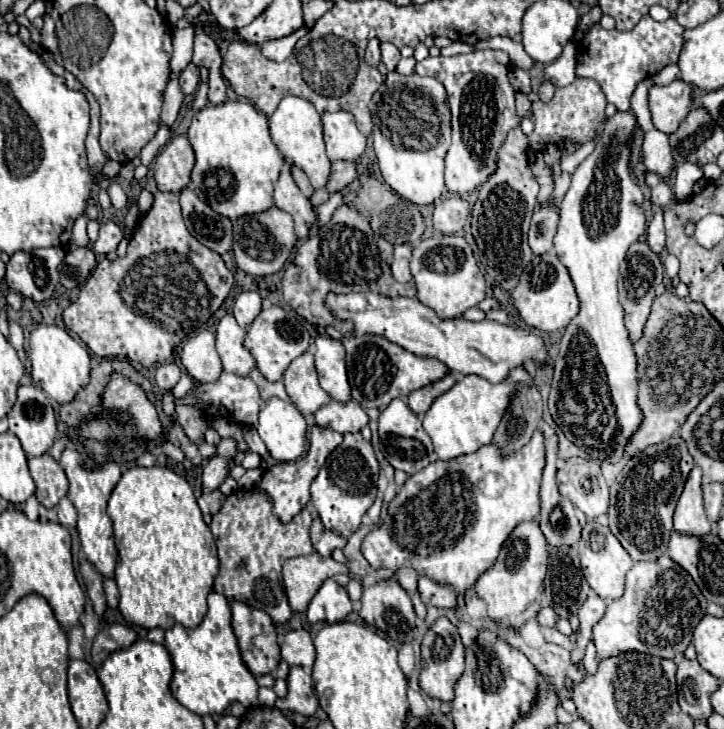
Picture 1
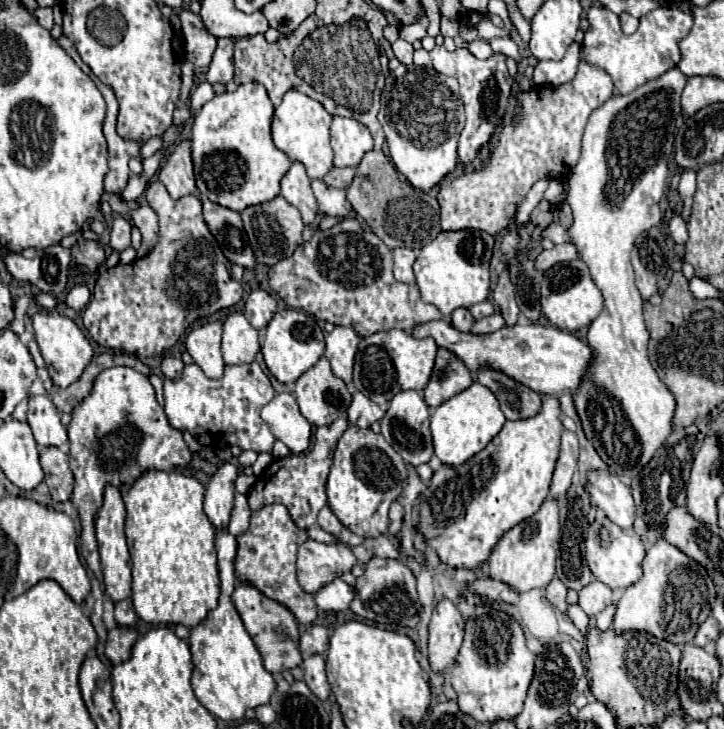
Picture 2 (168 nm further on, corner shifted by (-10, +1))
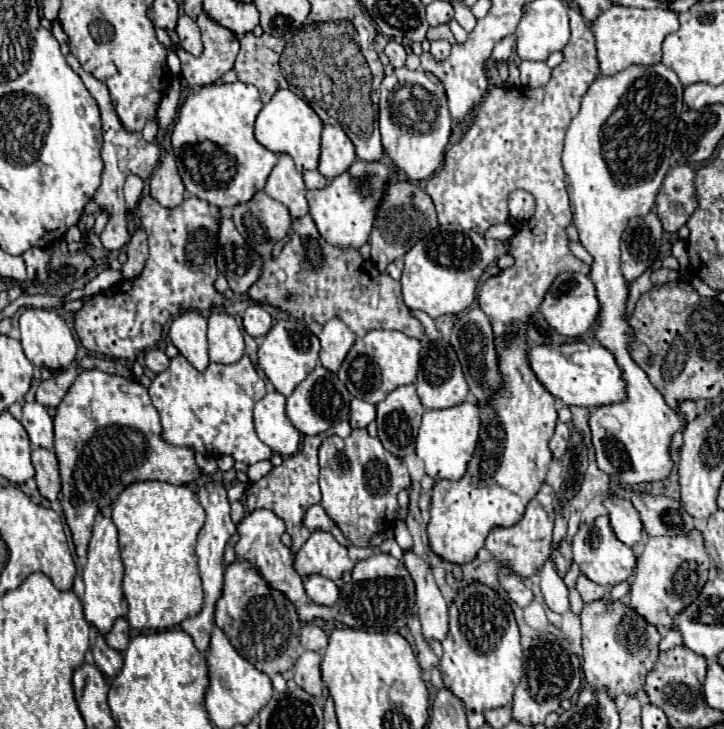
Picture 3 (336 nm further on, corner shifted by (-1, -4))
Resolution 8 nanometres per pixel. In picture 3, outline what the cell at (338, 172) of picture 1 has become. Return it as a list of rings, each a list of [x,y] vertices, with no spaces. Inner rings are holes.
[[[305,171],[303,181],[305,181],[307,189],[323,189],[327,185],[327,179],[319,171]]]

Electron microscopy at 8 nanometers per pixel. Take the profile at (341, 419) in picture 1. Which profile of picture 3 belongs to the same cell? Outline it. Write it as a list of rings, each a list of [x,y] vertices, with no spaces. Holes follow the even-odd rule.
[[[361,399],[351,401],[351,419],[349,419],[351,427],[367,427],[373,419],[375,419],[375,405]]]

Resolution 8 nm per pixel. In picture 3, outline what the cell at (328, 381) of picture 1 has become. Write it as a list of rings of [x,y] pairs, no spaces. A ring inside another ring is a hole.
[[[341,319],[327,321],[319,335],[319,341],[321,341],[319,357],[321,357],[323,367],[327,367],[329,371],[337,371],[341,367],[345,355],[353,347],[355,339],[357,339],[357,335]]]

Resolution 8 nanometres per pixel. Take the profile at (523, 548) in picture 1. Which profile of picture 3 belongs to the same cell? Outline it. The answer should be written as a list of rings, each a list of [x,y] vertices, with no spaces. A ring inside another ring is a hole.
[[[543,483],[539,493],[529,501],[523,517],[511,527],[495,527],[491,529],[485,547],[493,553],[495,559],[509,559],[511,569],[519,577],[533,577],[535,569],[543,567],[545,559],[551,555],[551,531],[553,531],[553,505],[555,491]]]

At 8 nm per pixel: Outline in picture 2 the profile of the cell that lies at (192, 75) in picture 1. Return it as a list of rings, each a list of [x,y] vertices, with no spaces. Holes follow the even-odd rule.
[[[180,10],[180,20],[182,20],[184,38],[186,38],[184,54],[194,64],[194,74],[200,76],[210,66],[210,60],[216,48],[216,38],[206,32],[198,14],[190,10]]]

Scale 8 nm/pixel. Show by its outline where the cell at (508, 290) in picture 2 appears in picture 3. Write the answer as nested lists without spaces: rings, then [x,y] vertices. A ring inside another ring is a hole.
[[[569,1],[569,19],[571,19],[571,39],[567,47],[563,49],[563,61],[553,69],[551,79],[547,85],[539,89],[503,89],[503,87],[491,87],[481,105],[477,105],[477,115],[473,125],[461,135],[457,143],[453,143],[445,153],[445,165],[439,173],[435,173],[429,181],[425,191],[435,203],[439,223],[455,223],[467,229],[473,229],[477,233],[483,233],[487,227],[495,223],[509,221],[509,209],[507,209],[507,195],[515,189],[525,189],[533,193],[535,197],[535,213],[533,217],[523,225],[523,229],[517,229],[509,239],[505,239],[505,245],[509,247],[509,255],[515,259],[513,267],[503,269],[499,275],[489,277],[481,291],[479,291],[479,307],[489,317],[493,335],[495,335],[495,351],[499,359],[499,373],[503,379],[501,391],[491,395],[491,399],[481,409],[481,429],[479,429],[479,445],[475,449],[475,455],[469,463],[469,469],[463,479],[459,481],[437,481],[433,487],[431,497],[431,519],[429,519],[429,543],[431,549],[441,555],[445,561],[463,565],[477,557],[477,551],[483,547],[487,533],[501,525],[511,527],[515,525],[523,513],[527,503],[537,495],[541,483],[545,481],[545,475],[549,471],[549,465],[553,461],[549,439],[555,431],[557,423],[557,409],[555,409],[555,397],[539,383],[535,377],[531,365],[529,365],[529,341],[527,341],[527,327],[531,323],[531,317],[539,311],[539,305],[549,291],[549,285],[559,273],[571,271],[571,273],[583,273],[589,275],[589,265],[579,261],[571,249],[569,249],[569,237],[567,227],[573,225],[573,215],[569,207],[569,195],[565,187],[565,173],[561,167],[561,151],[563,151],[563,139],[567,133],[567,127],[571,119],[579,113],[579,103],[589,85],[595,81],[599,73],[597,55],[595,55],[595,37],[591,29],[587,27],[585,19],[579,13],[579,7]]]

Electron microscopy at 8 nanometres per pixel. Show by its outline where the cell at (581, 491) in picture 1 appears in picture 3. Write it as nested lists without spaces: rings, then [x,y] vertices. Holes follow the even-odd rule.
[[[607,497],[605,507],[617,539],[629,547],[635,547],[643,539],[643,523],[633,503],[621,497]]]

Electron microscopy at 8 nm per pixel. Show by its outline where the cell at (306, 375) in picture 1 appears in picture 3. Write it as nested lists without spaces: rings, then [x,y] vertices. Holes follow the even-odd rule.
[[[317,365],[307,375],[307,379],[289,395],[287,417],[299,433],[319,435],[319,433],[331,429],[333,425],[349,419],[349,403],[351,403],[351,393],[339,381],[337,373],[329,373],[329,369],[325,369],[323,365]]]

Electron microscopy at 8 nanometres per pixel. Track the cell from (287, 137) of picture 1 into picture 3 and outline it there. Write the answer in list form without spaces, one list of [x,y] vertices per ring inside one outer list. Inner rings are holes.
[[[277,89],[271,101],[259,111],[255,121],[255,139],[273,153],[287,153],[293,157],[299,171],[317,169],[319,165],[319,141],[323,123],[317,113],[293,91]]]

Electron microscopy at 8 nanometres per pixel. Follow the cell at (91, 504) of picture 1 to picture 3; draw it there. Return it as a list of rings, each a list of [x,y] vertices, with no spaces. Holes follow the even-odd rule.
[[[97,513],[95,525],[93,525],[93,537],[89,541],[89,553],[87,553],[87,565],[83,567],[83,581],[85,581],[85,593],[83,593],[83,615],[89,625],[93,625],[101,635],[109,633],[117,617],[127,615],[127,601],[121,591],[121,579],[123,579],[123,563],[119,557],[119,543],[117,543],[117,529],[111,519]]]

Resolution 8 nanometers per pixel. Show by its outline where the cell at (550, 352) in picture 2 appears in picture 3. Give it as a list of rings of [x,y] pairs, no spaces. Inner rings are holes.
[[[565,343],[565,345],[533,345],[529,351],[531,369],[537,379],[547,387],[547,391],[561,399],[565,405],[579,407],[601,407],[609,403],[625,401],[625,379],[615,355],[599,343]]]

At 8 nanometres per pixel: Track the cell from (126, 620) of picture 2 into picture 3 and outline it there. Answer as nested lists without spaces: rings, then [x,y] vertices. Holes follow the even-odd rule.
[[[117,619],[113,629],[105,635],[105,639],[111,649],[125,651],[125,645],[129,645],[129,623],[125,619]]]

